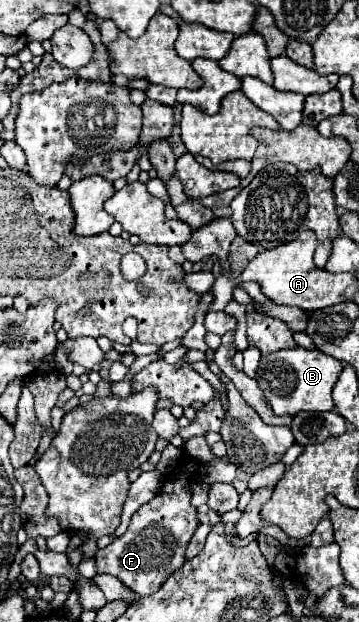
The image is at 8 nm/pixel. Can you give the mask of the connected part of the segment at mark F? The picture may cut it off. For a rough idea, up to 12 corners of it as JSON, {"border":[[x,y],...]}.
{"border":[[204,436],[182,446],[180,480],[142,504],[96,552],[98,572],[150,596],[184,564]]}

